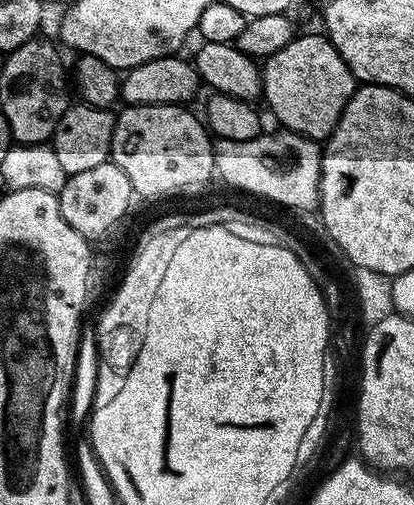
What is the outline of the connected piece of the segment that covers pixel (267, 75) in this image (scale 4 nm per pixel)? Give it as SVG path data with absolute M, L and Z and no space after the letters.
M298 34L291 45L283 45L279 53L264 60L261 72L263 102L273 110L274 117L281 122L280 126L314 141L332 135L358 86L351 69L324 34Z

